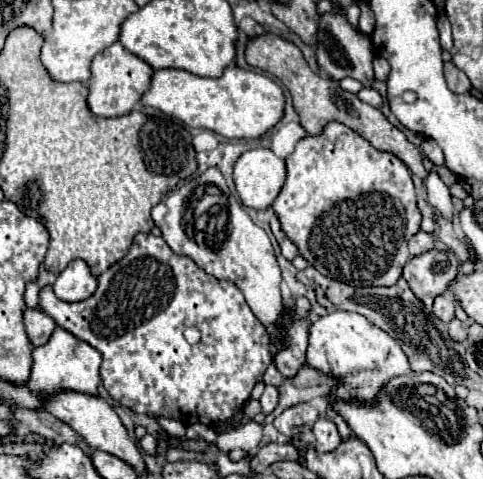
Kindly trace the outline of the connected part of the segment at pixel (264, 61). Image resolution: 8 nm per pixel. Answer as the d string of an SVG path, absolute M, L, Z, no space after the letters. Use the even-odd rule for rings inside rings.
M262 33L258 37L252 37L246 45L246 61L252 65L252 67L258 67L270 75L276 75L284 87L290 91L292 95L292 103L294 103L294 109L300 117L300 125L306 129L308 135L318 135L324 125L328 121L338 121L338 123L344 123L346 127L354 129L356 133L360 133L364 139L368 139L376 149L380 151L388 151L388 153L394 153L398 159L402 159L408 169L418 175L420 179L424 179L426 175L426 169L422 165L422 157L420 157L420 149L416 145L412 145L406 135L396 129L380 109L368 105L368 103L362 103L354 93L348 93L348 91L342 91L338 81L330 79L330 77L322 77L318 73L314 73L308 63L304 61L300 49L274 35L274 33Z

